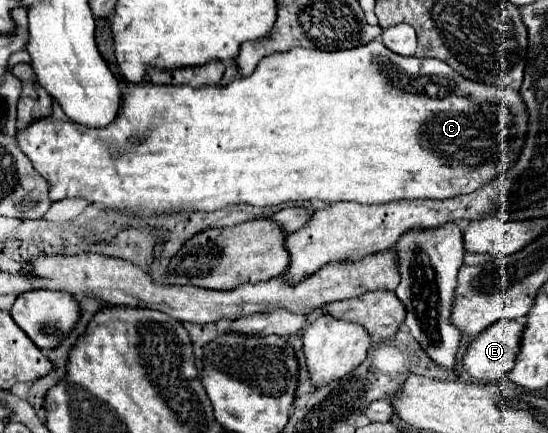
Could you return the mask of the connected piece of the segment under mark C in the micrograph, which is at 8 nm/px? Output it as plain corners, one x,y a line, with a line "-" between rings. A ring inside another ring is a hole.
374,40
366,46
354,50
338,50
338,52
320,52
294,48
290,52
272,54
260,60
258,68
248,78
236,78
226,88
206,86
206,88
190,88
190,86
154,86
154,84
128,84
128,92
122,98
122,108
118,118
106,128
88,128
74,124
54,102
54,114
50,118
42,118
30,124
26,130
18,132
20,150
30,158
32,166
50,182
50,200
64,198
86,198
96,204
104,204
118,212
132,212
136,216
154,216
166,210
206,210
214,212
226,208
230,204
252,204
252,206
278,206
282,202
296,200
322,200
322,202
360,202
360,204
380,204
402,198
454,198
460,194
470,194
482,184
490,182
494,176
502,176
514,160
518,160
518,152
522,152
522,144
526,142
526,104
522,104
520,92
514,88
502,88
502,84
478,84
472,82
458,72
454,72
446,62
436,58
404,58
388,48
380,40
-
130,136
142,136
140,144
130,144

